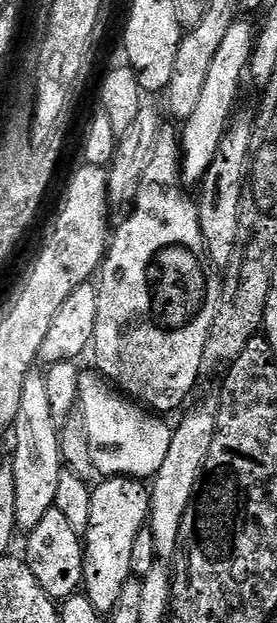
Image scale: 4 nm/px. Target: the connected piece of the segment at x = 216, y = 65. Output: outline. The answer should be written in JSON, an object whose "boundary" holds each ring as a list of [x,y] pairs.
{"boundary":[[[245,19],[236,20],[232,23],[232,27],[228,27],[228,32],[224,34],[224,39],[216,51],[216,56],[212,58],[208,76],[204,82],[204,91],[196,106],[196,111],[192,111],[192,115],[180,129],[181,178],[187,186],[197,186],[208,171],[208,167],[212,167],[212,159],[216,159],[220,139],[226,134],[226,128],[239,108],[237,107],[238,92],[242,89],[242,77],[244,81],[250,68],[250,56],[254,53],[255,40],[256,25]]]}

